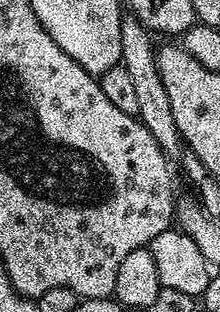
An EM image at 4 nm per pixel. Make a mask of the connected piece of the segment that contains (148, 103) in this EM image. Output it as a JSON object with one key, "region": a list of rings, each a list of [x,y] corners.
{"region":[[[133,17],[123,18],[120,25],[120,49],[122,50],[121,67],[126,70],[132,81],[132,89],[136,93],[137,119],[152,133],[156,145],[162,147],[167,160],[178,161],[184,150],[182,134],[176,129],[176,121],[172,118],[172,105],[168,102],[168,92],[164,89],[164,81],[160,81],[160,69],[156,54],[156,43],[153,43],[151,32],[140,20]]]}

